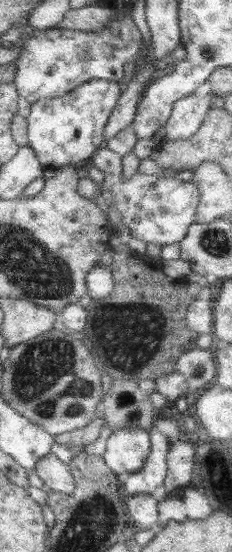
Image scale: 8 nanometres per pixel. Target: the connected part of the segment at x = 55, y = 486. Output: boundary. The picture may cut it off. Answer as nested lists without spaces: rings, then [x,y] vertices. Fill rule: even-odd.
[[[52,452],[37,462],[35,471],[37,476],[43,480],[47,490],[71,494],[76,489],[75,479],[68,465]]]

